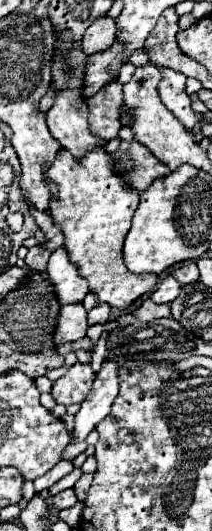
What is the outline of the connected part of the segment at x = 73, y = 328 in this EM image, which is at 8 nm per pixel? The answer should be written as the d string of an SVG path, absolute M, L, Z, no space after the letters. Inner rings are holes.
M62 305L58 327L54 333L54 343L62 345L68 341L78 341L86 335L88 321L86 321L86 309L84 305Z

